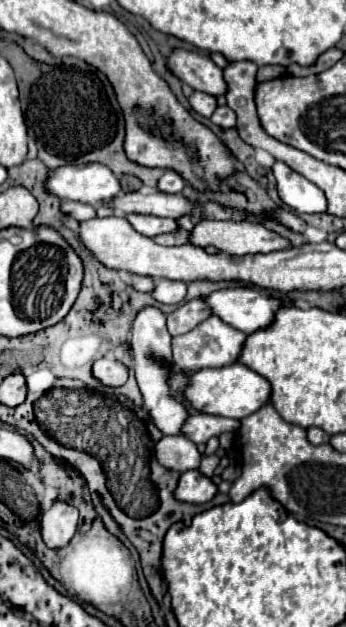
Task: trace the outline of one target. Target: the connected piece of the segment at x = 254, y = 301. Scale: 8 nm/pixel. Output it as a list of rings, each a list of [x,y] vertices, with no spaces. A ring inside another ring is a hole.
[[[247,287],[219,289],[213,291],[205,301],[217,317],[247,335],[267,329],[283,305],[281,299],[267,297],[261,291]]]

